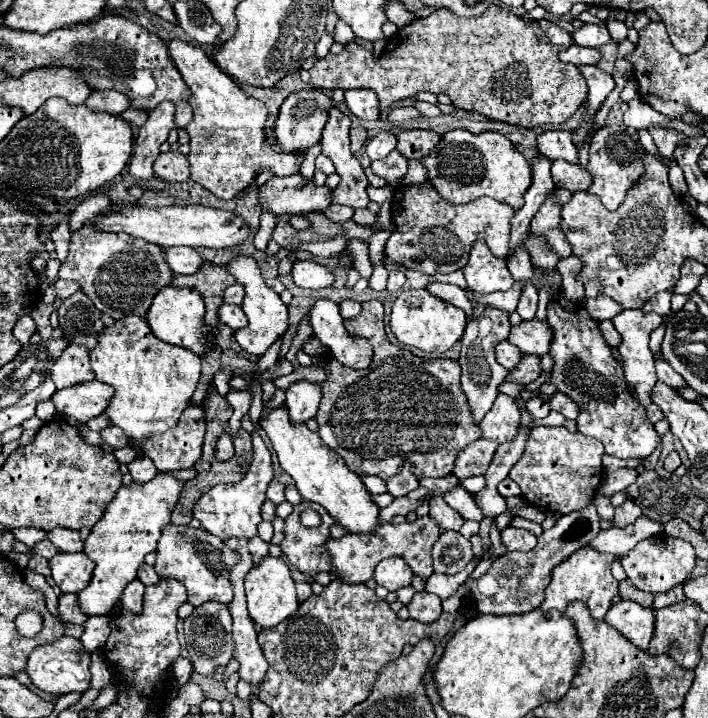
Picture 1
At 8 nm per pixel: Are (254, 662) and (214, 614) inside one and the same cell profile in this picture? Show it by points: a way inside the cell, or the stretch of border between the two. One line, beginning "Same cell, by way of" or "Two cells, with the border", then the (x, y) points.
Two cells, with the border (228, 606), (228, 609), (230, 610), (233, 619), (233, 640), (235, 643), (235, 651), (233, 658)

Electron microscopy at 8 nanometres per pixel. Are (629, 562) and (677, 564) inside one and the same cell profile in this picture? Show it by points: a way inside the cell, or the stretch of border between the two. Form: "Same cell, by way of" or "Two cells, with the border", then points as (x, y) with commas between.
Same cell, by way of (639, 560)

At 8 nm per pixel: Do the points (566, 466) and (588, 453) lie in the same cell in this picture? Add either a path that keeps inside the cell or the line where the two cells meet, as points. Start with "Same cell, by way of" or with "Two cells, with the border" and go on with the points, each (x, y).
Same cell, by way of (578, 463)

